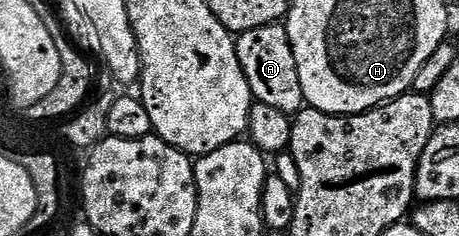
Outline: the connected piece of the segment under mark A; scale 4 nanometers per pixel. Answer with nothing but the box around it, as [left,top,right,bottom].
[237,23,304,115]

